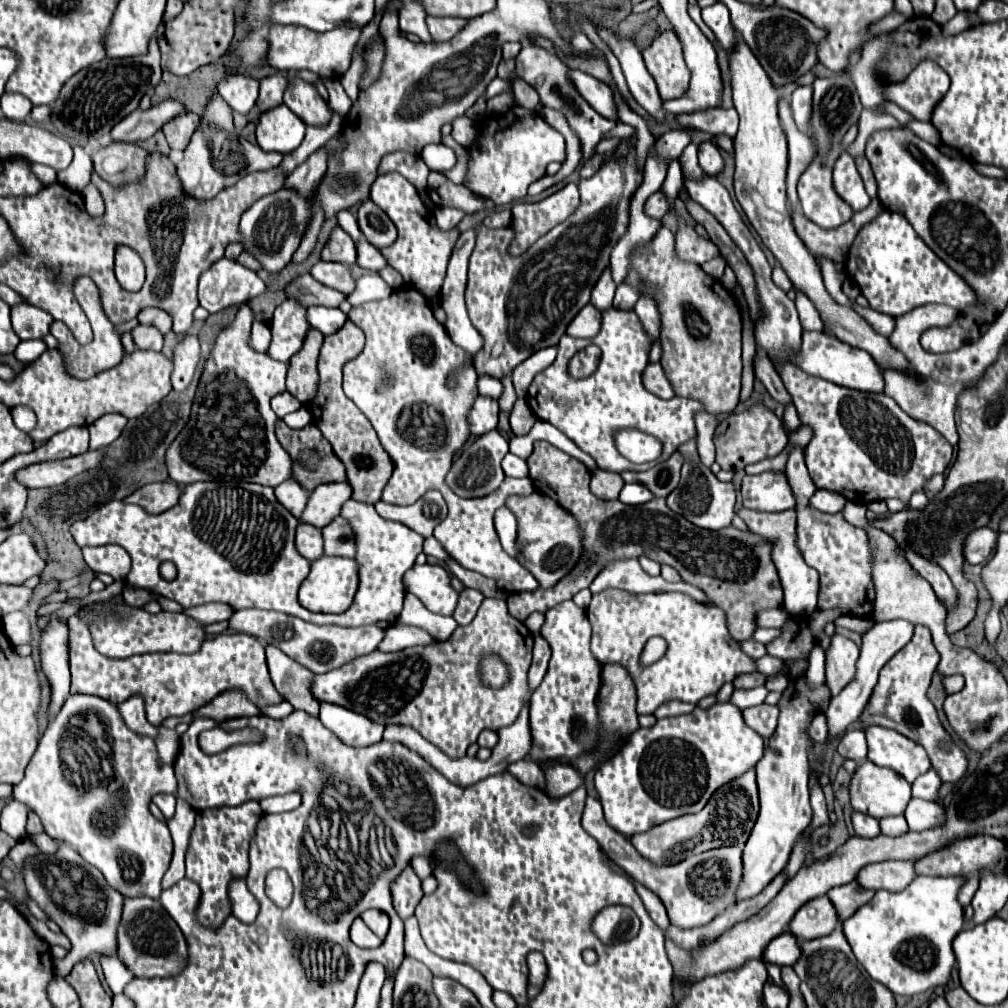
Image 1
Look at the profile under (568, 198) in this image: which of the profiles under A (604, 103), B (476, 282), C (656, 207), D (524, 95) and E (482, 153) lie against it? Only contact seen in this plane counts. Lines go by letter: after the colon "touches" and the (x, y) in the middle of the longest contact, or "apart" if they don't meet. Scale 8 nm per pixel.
A: apart
B: touches (544, 233)
C: apart
D: apart
E: touches (517, 201)

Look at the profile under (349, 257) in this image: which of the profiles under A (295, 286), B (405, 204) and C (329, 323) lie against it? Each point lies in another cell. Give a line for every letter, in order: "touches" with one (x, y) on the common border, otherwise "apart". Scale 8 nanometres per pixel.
A: apart
B: apart
C: apart

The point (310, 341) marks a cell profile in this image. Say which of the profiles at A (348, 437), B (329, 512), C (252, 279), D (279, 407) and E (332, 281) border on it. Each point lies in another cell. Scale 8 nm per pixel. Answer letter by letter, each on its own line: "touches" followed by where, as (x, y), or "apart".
A: touches (317, 372)
B: apart
C: apart
D: touches (295, 397)
E: apart

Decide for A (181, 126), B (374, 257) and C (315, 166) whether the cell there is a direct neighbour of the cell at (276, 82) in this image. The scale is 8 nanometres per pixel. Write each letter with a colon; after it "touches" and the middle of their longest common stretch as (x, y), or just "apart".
A: apart
B: apart
C: apart

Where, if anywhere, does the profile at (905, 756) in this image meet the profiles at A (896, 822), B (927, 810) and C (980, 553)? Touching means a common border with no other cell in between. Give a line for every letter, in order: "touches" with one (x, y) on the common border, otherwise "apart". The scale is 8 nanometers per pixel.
A: apart
B: apart
C: apart

